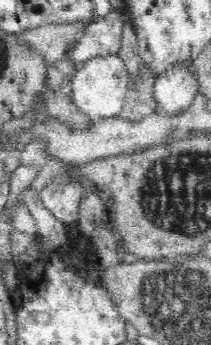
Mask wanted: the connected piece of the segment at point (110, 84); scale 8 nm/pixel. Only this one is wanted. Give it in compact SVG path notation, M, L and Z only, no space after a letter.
M118 54L98 55L78 66L70 81L72 102L91 119L117 117L125 103L129 72Z

